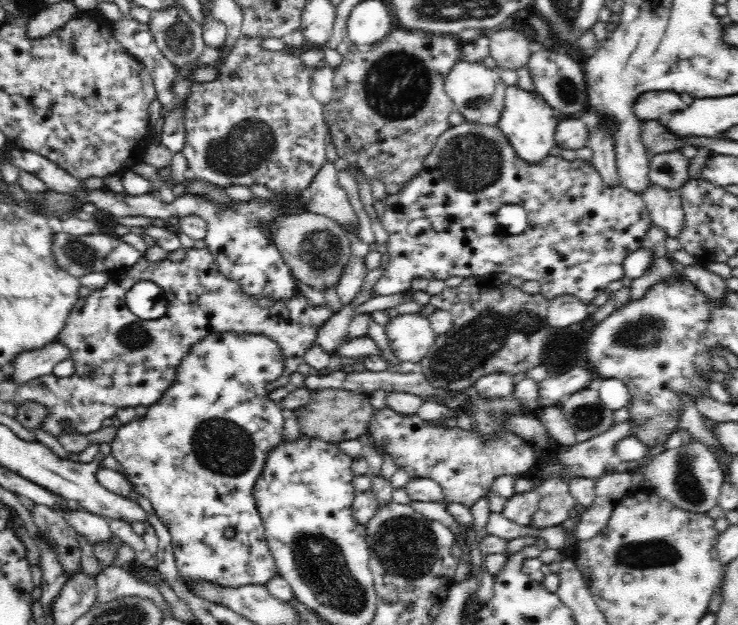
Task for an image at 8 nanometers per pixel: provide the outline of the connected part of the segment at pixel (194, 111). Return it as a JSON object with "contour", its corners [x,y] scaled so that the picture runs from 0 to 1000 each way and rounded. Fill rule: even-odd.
{"contour":[[[329,58],[298,101],[297,77],[276,74],[274,90],[255,106],[238,109],[241,126],[255,128],[263,109],[275,102],[291,106],[294,123],[280,133],[257,131],[255,157],[251,160],[249,198],[252,227],[247,246],[255,264],[255,280],[274,286],[294,299],[335,298],[356,294],[373,310],[417,304],[430,274],[442,259],[442,205],[438,166],[425,157],[420,126],[424,109],[415,106],[404,86],[392,78],[369,82],[352,75],[355,61]]]}

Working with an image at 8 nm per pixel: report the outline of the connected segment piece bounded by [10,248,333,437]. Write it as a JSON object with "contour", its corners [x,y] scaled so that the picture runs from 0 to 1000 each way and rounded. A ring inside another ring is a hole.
{"contour":[[[282,397],[253,400],[252,413],[244,419],[232,419],[228,414],[201,419],[194,411],[180,426],[153,437],[137,464],[126,466],[118,477],[108,477],[89,509],[89,522],[75,544],[84,546],[96,562],[95,574],[100,578],[100,598],[85,605],[70,598],[41,606],[14,642],[22,650],[41,642],[62,650],[65,666],[57,672],[54,686],[73,699],[89,693],[81,680],[87,670],[102,685],[102,693],[122,694],[136,688],[161,653],[201,653],[211,646],[222,634],[225,621],[230,621],[230,614],[236,611],[241,586],[259,563],[257,557],[282,534],[295,531],[314,531],[322,536],[354,534],[377,549],[385,570],[385,595],[374,608],[360,613],[359,619],[364,629],[369,622],[390,616],[393,600],[402,595],[404,587],[413,579],[416,560],[427,552],[431,526],[436,525],[450,504],[444,490],[425,490],[408,470],[388,483],[358,474],[336,474],[317,448],[301,440],[291,411]],[[191,450],[209,451],[222,466],[228,480],[222,506],[211,512],[192,512],[172,491],[172,467]]]}

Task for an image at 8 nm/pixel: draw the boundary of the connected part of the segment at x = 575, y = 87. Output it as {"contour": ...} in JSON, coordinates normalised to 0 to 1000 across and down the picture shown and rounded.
{"contour":[[[728,75],[711,106],[722,128],[725,147],[740,162],[740,166],[759,178],[764,189],[783,187],[794,176],[798,154],[790,99],[775,94],[759,80]]]}

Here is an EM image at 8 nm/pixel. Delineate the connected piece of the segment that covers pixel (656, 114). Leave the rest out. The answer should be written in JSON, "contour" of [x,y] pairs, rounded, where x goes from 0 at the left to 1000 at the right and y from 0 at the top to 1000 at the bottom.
{"contour":[[[881,146],[871,147],[859,163],[859,182],[870,192],[892,192],[900,182],[908,184],[927,176],[931,166],[917,147]]]}

